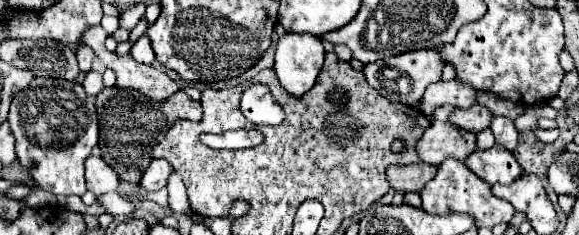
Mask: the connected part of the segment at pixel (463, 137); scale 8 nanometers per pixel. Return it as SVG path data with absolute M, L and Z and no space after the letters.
M433 121L415 149L421 161L431 165L439 165L447 157L465 161L477 149L477 139L471 131L463 131L449 121Z

